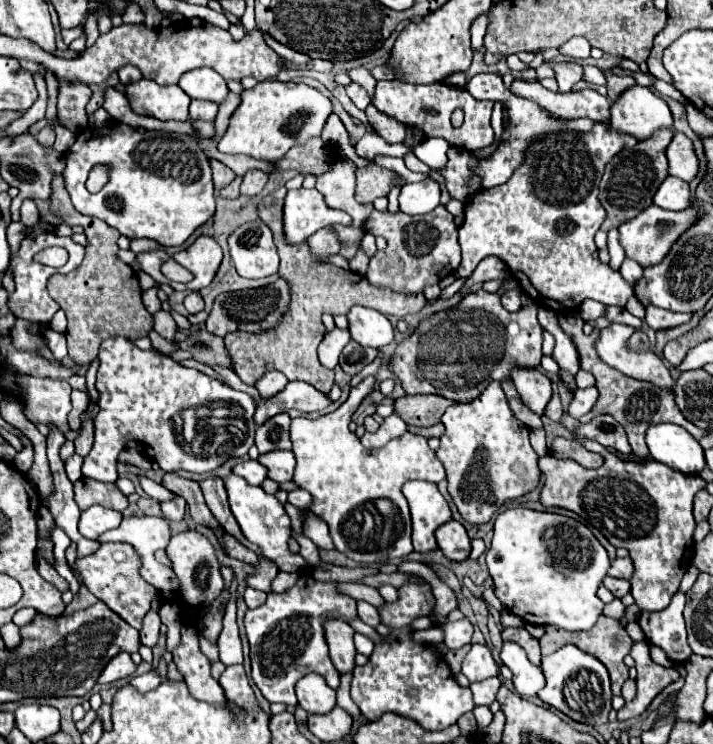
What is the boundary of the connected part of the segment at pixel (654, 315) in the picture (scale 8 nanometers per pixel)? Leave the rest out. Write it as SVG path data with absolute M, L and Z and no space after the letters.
M649 306L649 308L647 308L647 314L645 314L645 322L647 322L653 330L675 328L675 326L685 324L685 322L689 322L689 320L691 320L689 314L677 314L677 312L663 310L663 308L653 308L653 306Z

